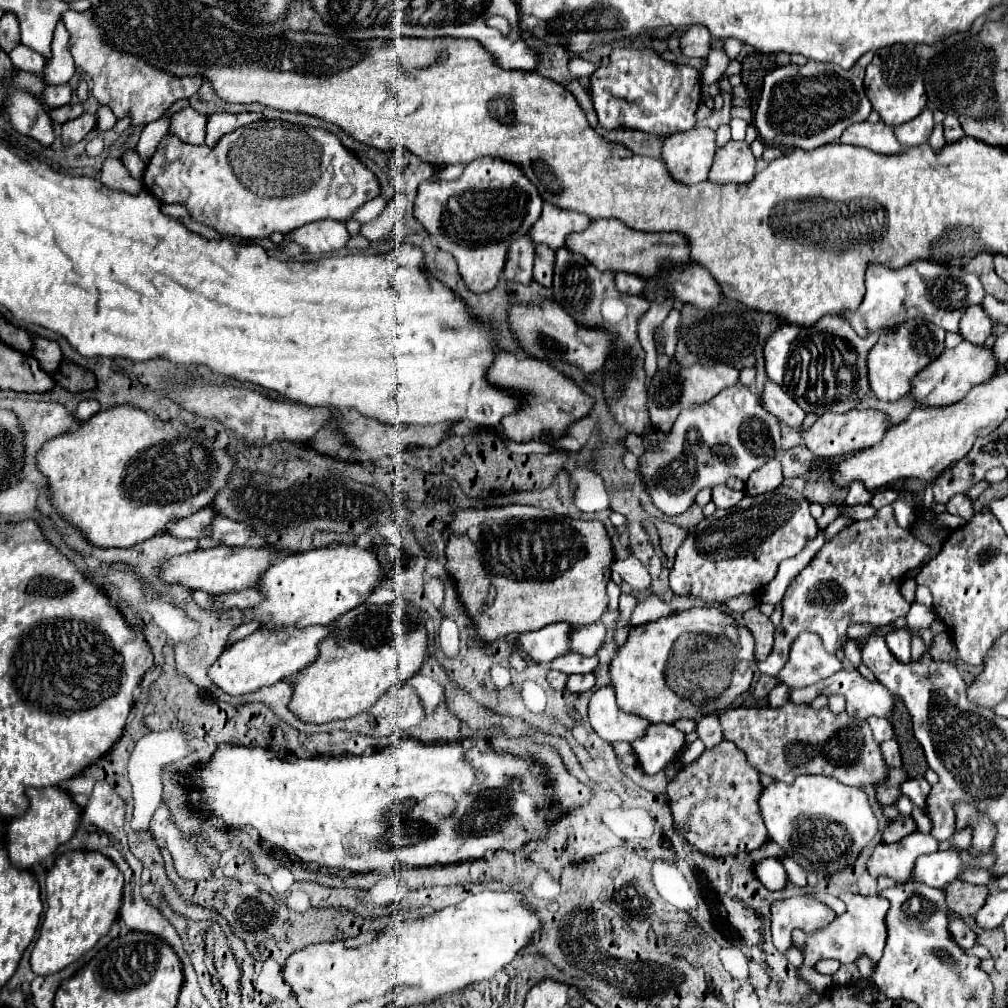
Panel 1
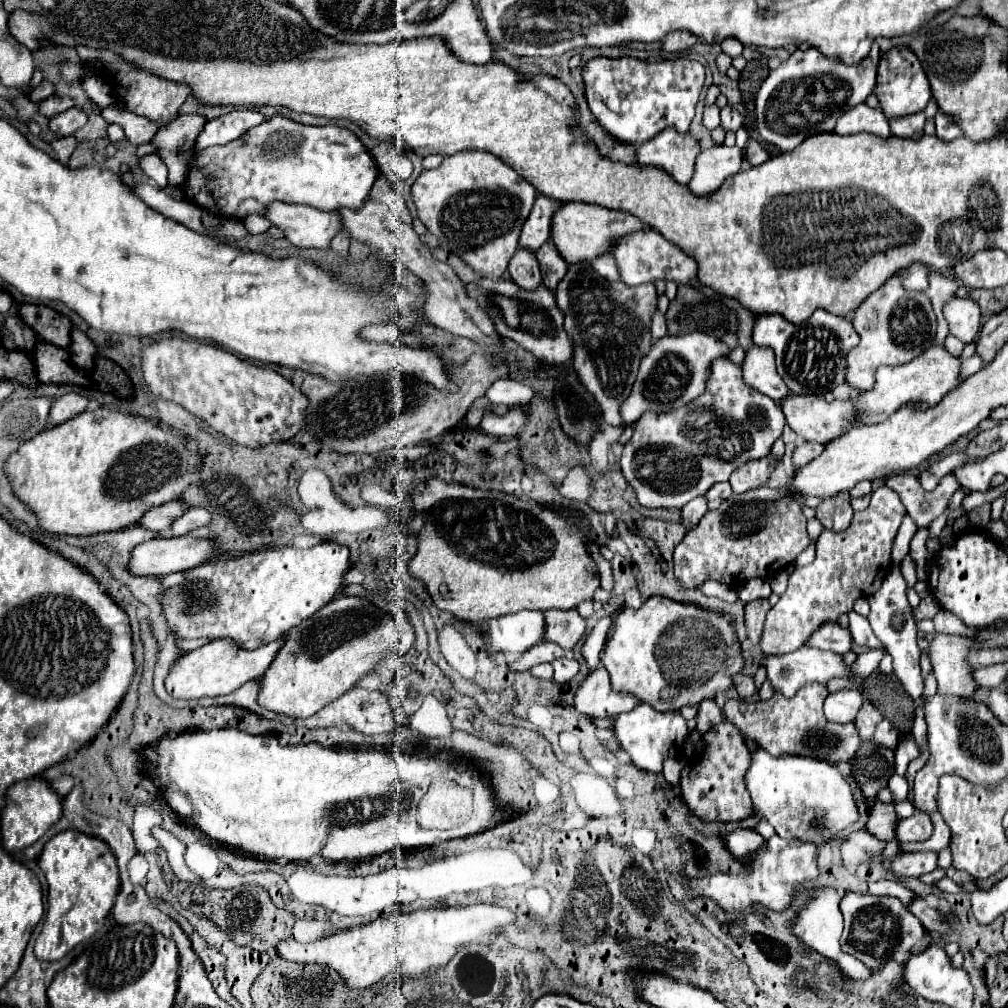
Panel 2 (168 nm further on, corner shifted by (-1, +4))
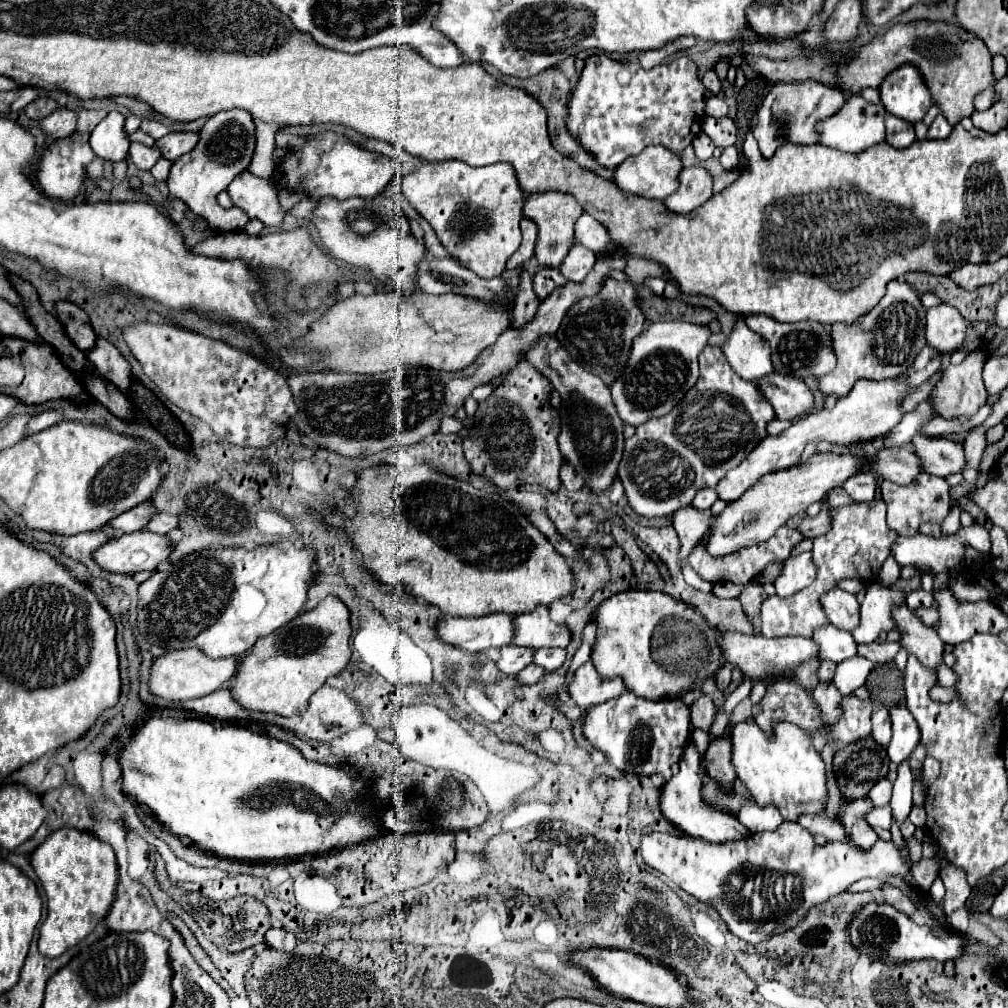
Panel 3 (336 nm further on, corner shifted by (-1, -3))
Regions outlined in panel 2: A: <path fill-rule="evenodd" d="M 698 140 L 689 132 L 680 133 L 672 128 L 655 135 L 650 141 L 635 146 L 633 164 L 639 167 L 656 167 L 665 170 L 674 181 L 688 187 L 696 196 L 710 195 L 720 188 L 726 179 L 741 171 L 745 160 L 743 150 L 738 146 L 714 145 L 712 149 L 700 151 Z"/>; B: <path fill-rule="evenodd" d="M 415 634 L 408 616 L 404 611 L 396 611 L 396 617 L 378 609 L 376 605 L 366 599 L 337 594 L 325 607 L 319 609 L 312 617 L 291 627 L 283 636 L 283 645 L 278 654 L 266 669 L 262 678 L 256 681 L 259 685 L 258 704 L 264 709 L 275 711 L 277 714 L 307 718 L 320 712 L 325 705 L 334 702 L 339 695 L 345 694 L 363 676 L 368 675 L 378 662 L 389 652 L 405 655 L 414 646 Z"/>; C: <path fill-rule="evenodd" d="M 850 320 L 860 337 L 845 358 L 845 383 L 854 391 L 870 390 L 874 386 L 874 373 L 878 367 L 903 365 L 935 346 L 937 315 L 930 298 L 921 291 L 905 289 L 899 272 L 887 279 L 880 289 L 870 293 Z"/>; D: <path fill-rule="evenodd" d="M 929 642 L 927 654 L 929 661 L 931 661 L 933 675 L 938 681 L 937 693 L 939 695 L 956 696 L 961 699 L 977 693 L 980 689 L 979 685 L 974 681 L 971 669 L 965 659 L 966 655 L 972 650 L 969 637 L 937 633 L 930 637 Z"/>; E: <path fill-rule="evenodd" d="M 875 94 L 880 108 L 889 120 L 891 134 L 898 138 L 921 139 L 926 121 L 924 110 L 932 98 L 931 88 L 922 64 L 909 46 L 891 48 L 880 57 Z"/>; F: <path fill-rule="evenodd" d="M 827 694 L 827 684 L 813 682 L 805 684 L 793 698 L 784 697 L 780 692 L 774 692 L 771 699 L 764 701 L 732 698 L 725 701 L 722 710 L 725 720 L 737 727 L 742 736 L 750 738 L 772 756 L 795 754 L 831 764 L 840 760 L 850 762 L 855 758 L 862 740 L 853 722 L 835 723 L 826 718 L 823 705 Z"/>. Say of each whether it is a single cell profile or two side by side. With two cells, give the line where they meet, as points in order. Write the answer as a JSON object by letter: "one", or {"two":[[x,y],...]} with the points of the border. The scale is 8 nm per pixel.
{"A":{"two":[[700,151],[694,161],[691,177],[687,185]]},"B":"one","C":"one","D":"one","E":{"two":[[923,112],[903,114],[900,117],[892,117],[889,120]]},"F":"one"}

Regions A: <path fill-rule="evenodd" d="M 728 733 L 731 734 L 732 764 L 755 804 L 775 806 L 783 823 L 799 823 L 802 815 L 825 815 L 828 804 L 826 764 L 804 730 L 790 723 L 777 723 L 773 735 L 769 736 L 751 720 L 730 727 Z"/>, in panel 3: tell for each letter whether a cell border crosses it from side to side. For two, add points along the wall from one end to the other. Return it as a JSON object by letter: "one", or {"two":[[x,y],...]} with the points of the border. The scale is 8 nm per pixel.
{"A":"one"}

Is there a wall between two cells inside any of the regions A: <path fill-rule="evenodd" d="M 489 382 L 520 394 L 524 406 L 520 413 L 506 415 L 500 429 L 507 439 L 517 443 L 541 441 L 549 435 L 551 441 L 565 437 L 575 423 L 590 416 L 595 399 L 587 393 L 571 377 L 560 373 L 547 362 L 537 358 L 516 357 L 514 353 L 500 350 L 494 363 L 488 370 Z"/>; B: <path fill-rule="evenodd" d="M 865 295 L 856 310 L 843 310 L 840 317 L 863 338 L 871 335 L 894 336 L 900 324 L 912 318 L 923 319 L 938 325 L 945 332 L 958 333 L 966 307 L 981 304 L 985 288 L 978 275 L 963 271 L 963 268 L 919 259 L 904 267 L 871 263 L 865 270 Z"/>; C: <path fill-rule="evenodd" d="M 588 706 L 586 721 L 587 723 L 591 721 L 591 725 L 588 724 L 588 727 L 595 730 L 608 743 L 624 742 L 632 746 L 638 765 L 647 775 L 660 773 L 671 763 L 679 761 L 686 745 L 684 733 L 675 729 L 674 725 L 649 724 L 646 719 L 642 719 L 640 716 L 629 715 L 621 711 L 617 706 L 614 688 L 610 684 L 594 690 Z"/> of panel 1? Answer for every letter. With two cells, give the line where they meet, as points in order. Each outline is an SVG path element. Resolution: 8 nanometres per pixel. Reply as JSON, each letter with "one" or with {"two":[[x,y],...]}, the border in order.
{"A":"one","B":"one","C":{"two":[[649,724],[644,734],[636,739],[632,745]]}}

